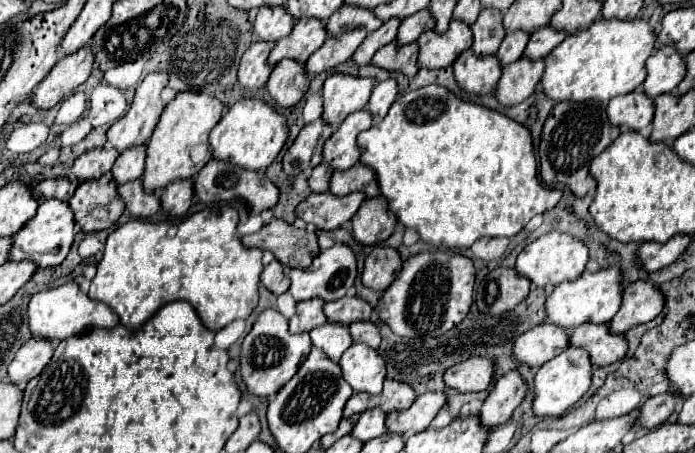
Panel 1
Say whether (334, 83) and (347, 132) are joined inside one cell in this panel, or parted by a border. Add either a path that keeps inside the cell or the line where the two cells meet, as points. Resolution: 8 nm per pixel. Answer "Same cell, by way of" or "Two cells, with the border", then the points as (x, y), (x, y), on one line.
Two cells, with the border (336, 128), (343, 123), (343, 120), (345, 120), (345, 118), (347, 118), (349, 114), (355, 113), (357, 112), (357, 110), (362, 110), (365, 108)

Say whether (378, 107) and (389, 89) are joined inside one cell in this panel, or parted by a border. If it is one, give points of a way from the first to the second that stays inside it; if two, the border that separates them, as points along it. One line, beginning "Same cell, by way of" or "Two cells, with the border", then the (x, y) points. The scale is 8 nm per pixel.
Same cell, by way of (382, 104)

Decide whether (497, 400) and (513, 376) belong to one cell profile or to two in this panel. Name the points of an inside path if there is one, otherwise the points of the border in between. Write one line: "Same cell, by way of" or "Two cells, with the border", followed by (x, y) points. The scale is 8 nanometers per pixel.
Same cell, by way of (506, 388)

